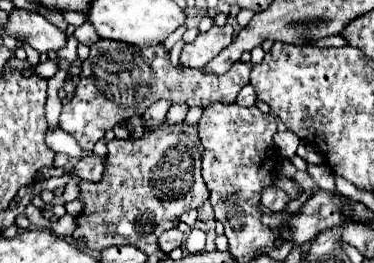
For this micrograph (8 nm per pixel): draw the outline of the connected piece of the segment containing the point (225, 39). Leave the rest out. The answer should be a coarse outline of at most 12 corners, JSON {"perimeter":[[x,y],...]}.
{"perimeter":[[232,25],[184,45],[180,63],[204,67],[232,41]]}

